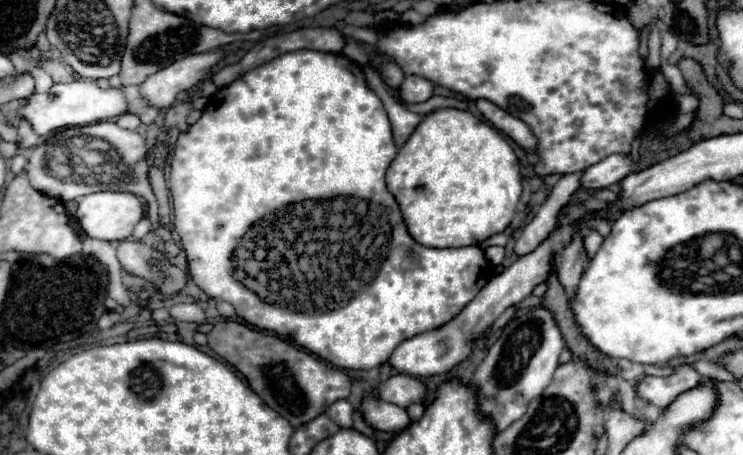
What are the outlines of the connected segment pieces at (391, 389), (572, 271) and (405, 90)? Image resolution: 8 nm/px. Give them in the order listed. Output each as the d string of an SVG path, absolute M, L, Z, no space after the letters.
M392 375L378 385L378 395L382 401L408 407L412 401L422 401L426 395L426 387L410 375Z
M576 235L574 241L564 249L562 261L560 261L560 267L558 267L560 285L564 287L568 297L576 295L576 287L578 287L580 275L584 271L584 257L586 257L584 243L582 243L580 235Z
M406 75L402 85L400 85L400 99L406 103L422 103L432 97L434 85L418 75Z

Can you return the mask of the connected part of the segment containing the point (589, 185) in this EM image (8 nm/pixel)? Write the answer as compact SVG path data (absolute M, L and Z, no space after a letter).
M610 155L582 173L580 187L582 189L604 189L612 183L618 183L626 173L632 171L632 167L634 167L634 161L630 155Z

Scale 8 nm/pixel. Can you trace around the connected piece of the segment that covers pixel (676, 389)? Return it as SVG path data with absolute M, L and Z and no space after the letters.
M678 365L674 367L674 373L668 377L644 377L636 385L636 399L648 405L654 405L658 409L668 409L668 405L682 395L684 391L690 391L702 383L708 383L706 377L702 377L694 365Z

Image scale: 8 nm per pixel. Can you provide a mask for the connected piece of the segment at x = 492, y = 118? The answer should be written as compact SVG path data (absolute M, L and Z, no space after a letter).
M478 99L478 101L476 101L476 107L478 107L478 111L480 111L498 131L502 131L504 135L508 135L510 139L514 139L522 149L534 151L536 139L534 139L534 135L530 133L528 125L526 125L524 121L508 115L506 111L502 111L500 107L496 107L494 103L490 103L490 101L486 101L486 99Z

